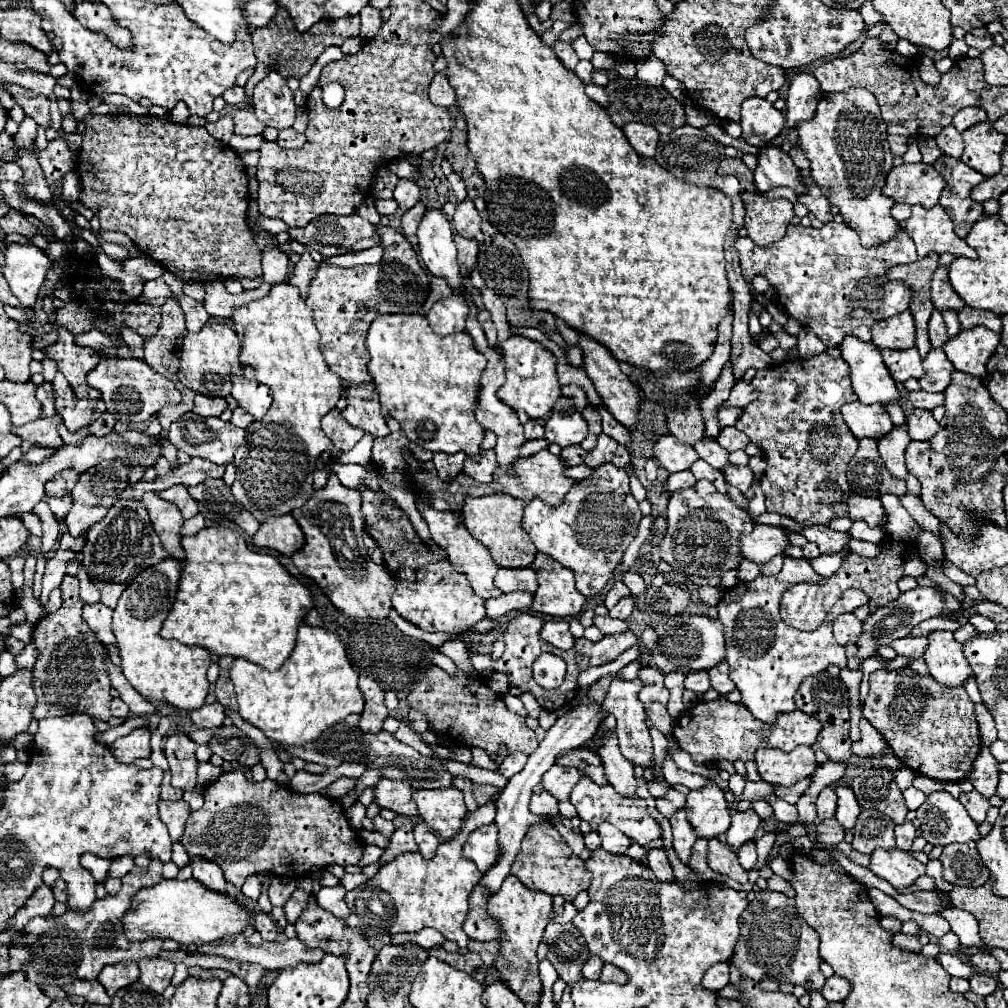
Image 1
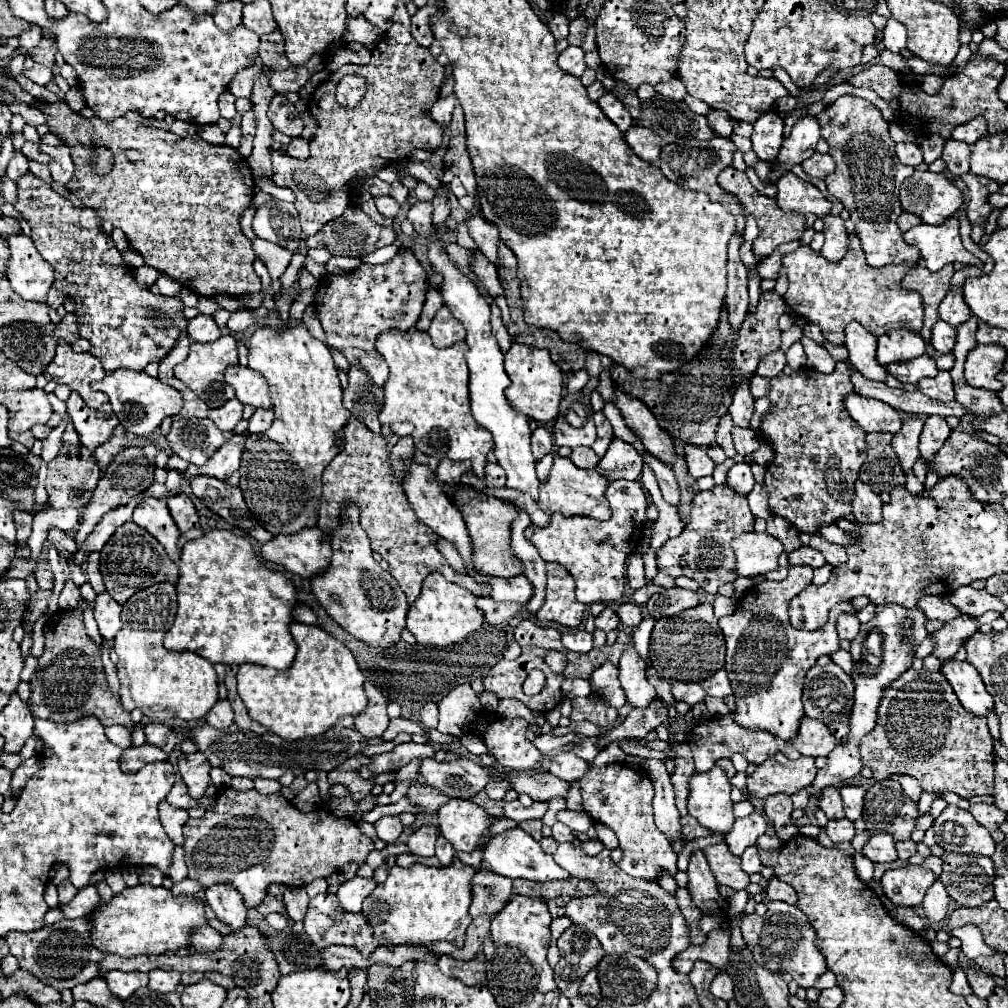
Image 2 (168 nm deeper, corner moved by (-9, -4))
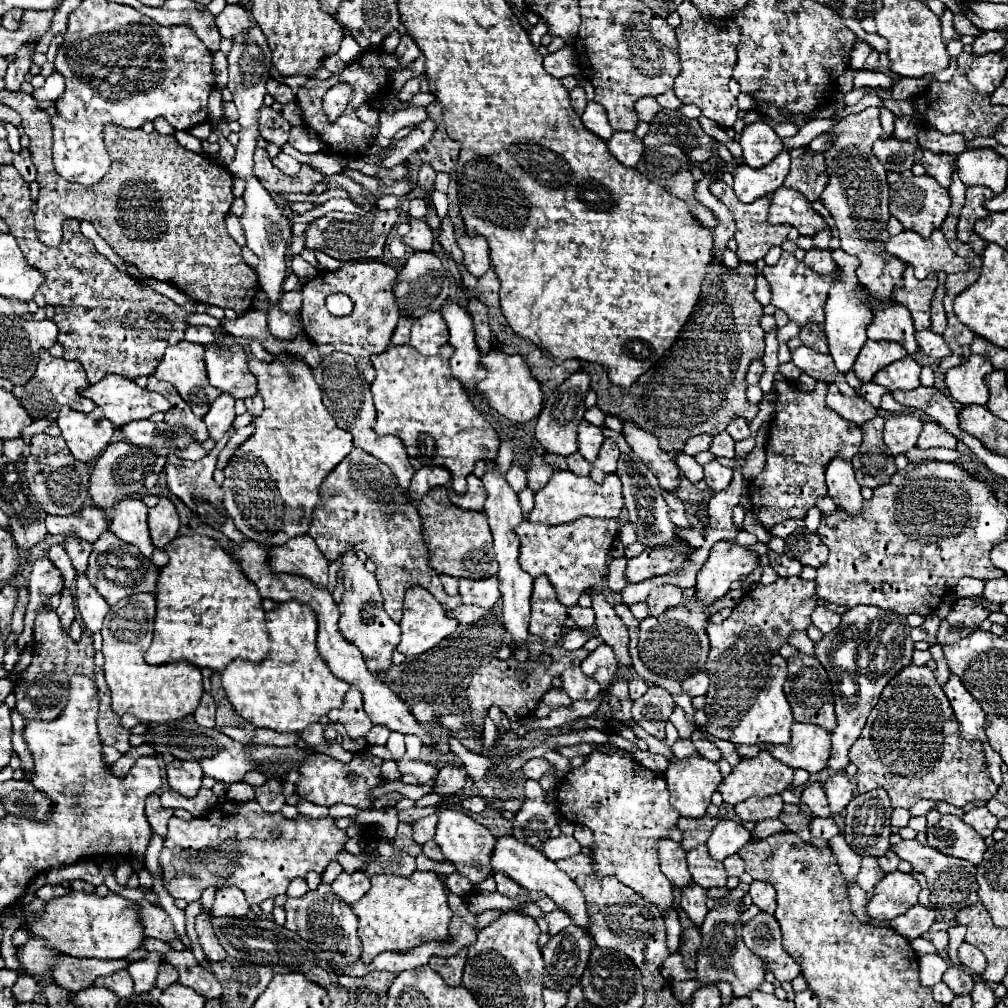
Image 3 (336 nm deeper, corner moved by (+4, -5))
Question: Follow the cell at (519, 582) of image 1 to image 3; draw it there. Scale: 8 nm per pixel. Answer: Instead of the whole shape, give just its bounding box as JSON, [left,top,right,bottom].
[458,576,500,610]

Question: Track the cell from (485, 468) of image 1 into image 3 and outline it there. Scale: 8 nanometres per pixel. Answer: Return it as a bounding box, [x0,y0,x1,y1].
[448,474,486,512]

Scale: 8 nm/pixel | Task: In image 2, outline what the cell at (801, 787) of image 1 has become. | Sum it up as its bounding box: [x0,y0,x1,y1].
[765,789,809,841]

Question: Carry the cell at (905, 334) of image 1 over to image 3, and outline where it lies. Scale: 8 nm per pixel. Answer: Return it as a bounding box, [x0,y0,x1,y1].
[854,340,906,382]

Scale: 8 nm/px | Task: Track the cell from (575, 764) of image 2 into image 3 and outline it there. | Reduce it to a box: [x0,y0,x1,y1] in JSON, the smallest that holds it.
[522,758,552,780]

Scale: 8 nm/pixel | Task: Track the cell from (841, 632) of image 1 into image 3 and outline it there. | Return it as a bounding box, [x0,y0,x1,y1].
[812,606,840,634]

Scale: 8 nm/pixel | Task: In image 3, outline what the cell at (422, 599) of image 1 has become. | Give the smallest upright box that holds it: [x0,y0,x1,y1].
[398,588,458,658]

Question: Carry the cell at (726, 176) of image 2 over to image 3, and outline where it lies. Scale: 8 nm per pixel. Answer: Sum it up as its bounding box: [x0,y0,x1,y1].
[710,180,790,264]

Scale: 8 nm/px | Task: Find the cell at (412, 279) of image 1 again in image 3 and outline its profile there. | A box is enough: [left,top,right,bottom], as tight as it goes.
[300,260,400,382]

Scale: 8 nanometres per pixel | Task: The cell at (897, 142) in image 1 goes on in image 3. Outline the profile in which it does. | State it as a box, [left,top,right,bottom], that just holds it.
[872,140,918,172]

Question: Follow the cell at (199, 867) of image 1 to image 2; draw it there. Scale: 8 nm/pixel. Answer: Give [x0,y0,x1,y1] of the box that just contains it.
[205,883,247,931]

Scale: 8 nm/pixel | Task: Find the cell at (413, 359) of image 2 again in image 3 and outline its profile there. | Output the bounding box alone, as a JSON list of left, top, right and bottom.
[370,344,500,494]

